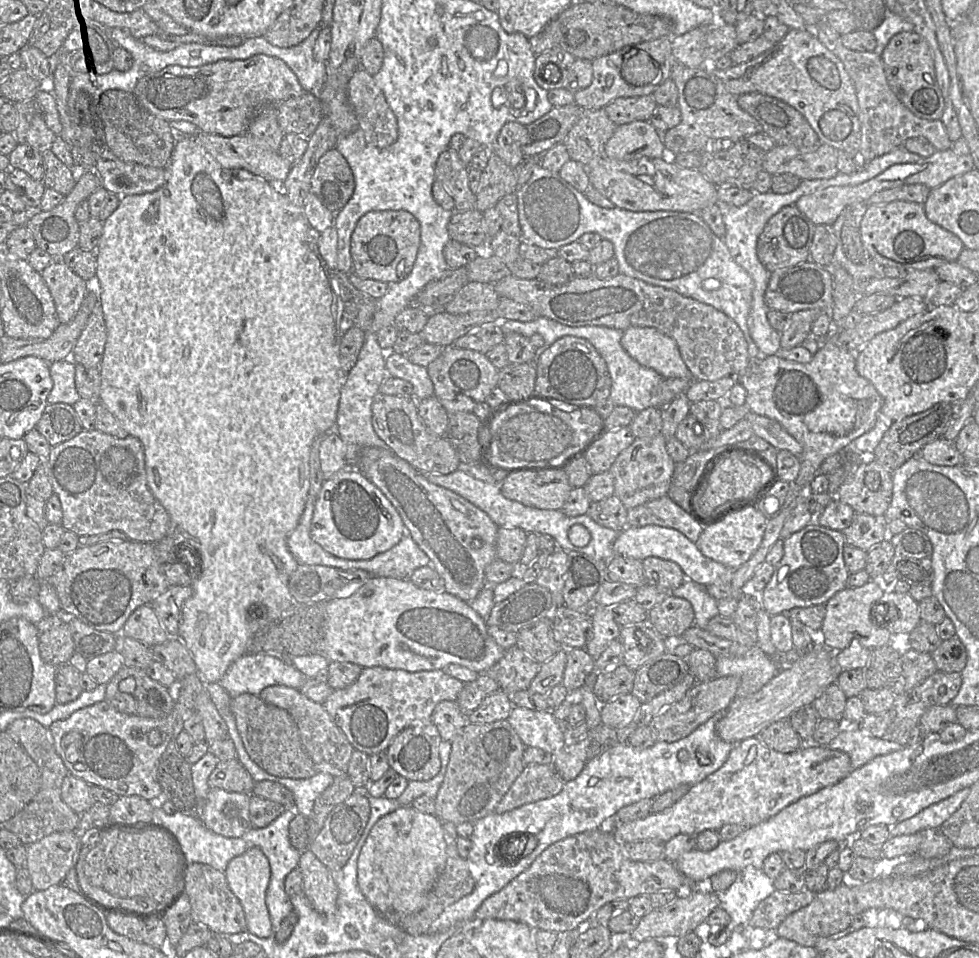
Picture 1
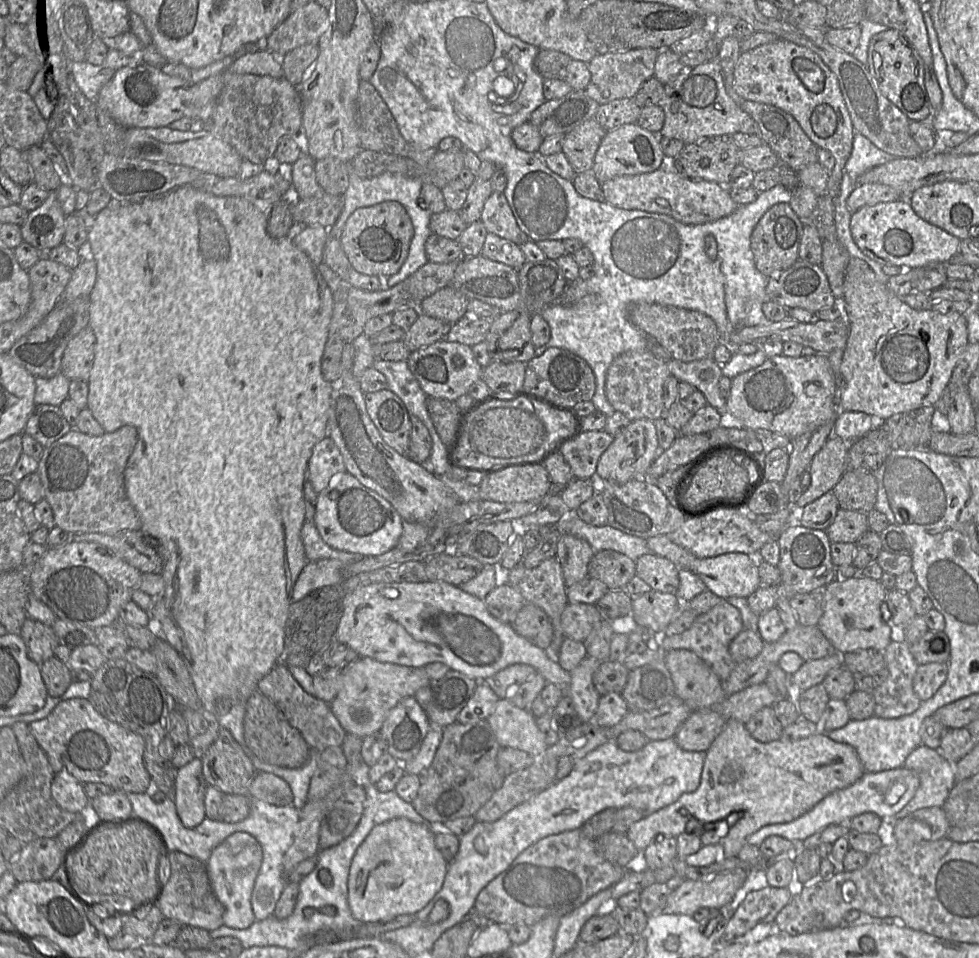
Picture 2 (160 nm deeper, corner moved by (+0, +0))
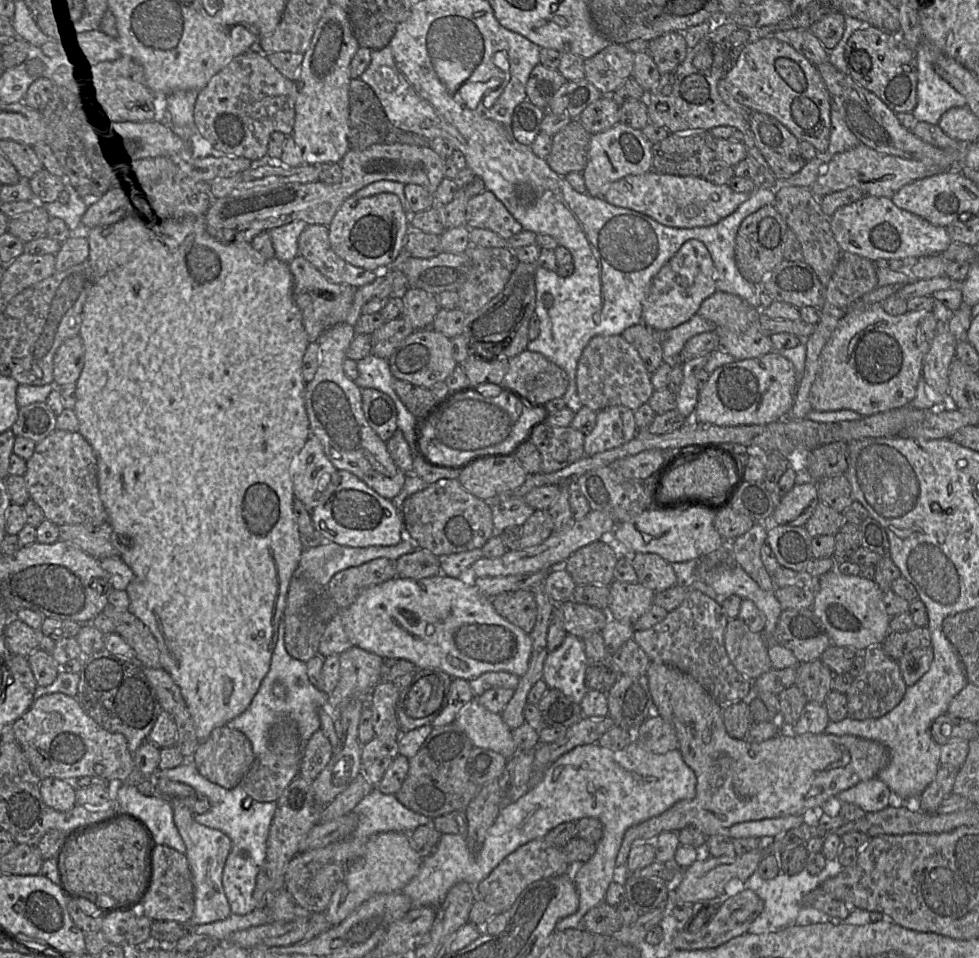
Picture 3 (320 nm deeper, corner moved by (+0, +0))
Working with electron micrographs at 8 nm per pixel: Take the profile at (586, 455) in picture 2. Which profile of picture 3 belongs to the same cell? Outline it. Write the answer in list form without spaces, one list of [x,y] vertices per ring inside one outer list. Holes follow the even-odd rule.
[[[540,423],[529,432],[529,438],[541,455],[541,473],[559,471],[584,456],[585,434],[571,426]]]

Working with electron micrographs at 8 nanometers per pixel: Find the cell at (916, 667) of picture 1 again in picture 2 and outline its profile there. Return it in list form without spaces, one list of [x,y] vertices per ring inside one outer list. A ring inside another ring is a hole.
[[[891,641],[883,651],[883,655],[889,676],[871,692],[875,700],[874,716],[891,719],[914,713],[921,705],[921,700],[916,695],[913,687],[913,680],[919,665],[911,654],[910,644],[906,641]]]

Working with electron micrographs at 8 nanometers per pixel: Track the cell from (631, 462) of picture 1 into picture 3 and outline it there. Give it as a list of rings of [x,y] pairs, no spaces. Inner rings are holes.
[[[611,406],[597,411],[594,429],[585,434],[584,456],[616,448],[634,439],[639,429],[634,411],[625,406]]]

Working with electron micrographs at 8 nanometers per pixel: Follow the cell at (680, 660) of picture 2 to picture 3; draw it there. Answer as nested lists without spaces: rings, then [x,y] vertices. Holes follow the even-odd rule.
[[[651,662],[645,672],[648,678],[649,689],[654,702],[654,713],[662,717],[665,721],[670,723],[675,729],[678,739],[678,750],[682,755],[685,763],[694,771],[697,779],[696,795],[689,800],[681,800],[674,804],[670,809],[662,814],[652,817],[638,825],[629,828],[623,838],[621,847],[616,857],[616,877],[623,878],[629,873],[627,869],[627,859],[634,844],[640,841],[653,841],[662,832],[678,832],[685,827],[694,827],[700,830],[706,837],[718,834],[722,831],[728,831],[728,829],[737,823],[762,820],[768,818],[780,818],[792,815],[802,815],[805,811],[811,811],[816,813],[814,808],[821,808],[821,806],[831,797],[837,796],[840,792],[847,790],[860,782],[864,782],[873,778],[876,778],[881,770],[883,770],[890,762],[890,750],[883,744],[852,735],[836,736],[832,734],[822,733],[806,733],[806,734],[794,734],[789,731],[782,731],[775,737],[762,741],[762,742],[748,742],[744,739],[735,739],[731,737],[725,728],[722,708],[723,704],[715,700],[708,691],[698,683],[692,676],[674,668],[672,666],[663,664],[661,662]]]

